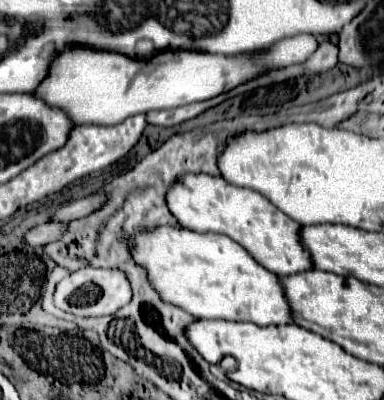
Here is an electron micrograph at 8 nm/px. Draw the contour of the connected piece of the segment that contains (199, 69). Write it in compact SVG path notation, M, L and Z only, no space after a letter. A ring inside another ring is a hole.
M295 35L267 47L263 53L209 55L195 51L163 51L147 61L129 59L125 55L107 51L69 49L55 59L49 77L35 93L49 105L67 111L75 125L117 125L137 113L147 113L153 109L177 109L207 101L269 71L301 65L317 47L319 43L313 35Z

